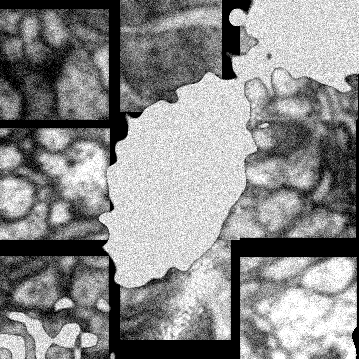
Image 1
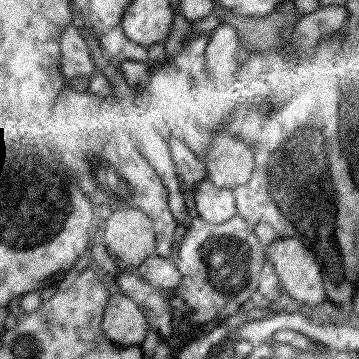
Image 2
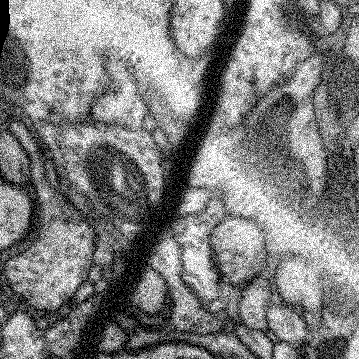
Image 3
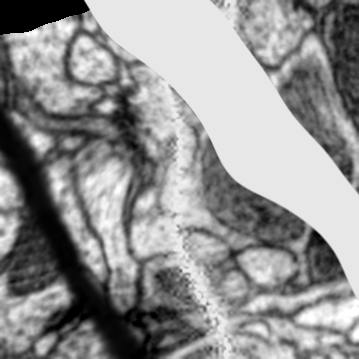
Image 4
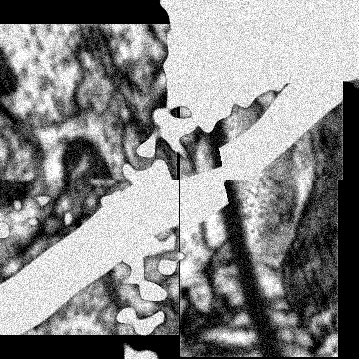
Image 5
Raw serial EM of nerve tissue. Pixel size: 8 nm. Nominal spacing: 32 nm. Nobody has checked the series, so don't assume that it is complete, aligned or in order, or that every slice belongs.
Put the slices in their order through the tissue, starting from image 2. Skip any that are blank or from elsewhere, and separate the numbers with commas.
2, 1, 4, 5, 3

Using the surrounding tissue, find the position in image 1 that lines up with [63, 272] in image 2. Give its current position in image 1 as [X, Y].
[253, 329]

